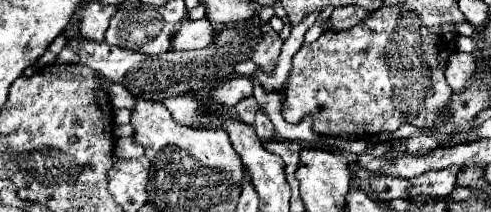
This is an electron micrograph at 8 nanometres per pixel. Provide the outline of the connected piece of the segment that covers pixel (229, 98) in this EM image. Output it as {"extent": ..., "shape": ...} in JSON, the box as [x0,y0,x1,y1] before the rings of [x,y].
{"extent":[211,77,253,107],"shape":[[[235,77],[225,85],[219,85],[211,95],[215,101],[233,107],[237,101],[249,97],[251,93],[253,93],[253,81],[249,77]]]}

